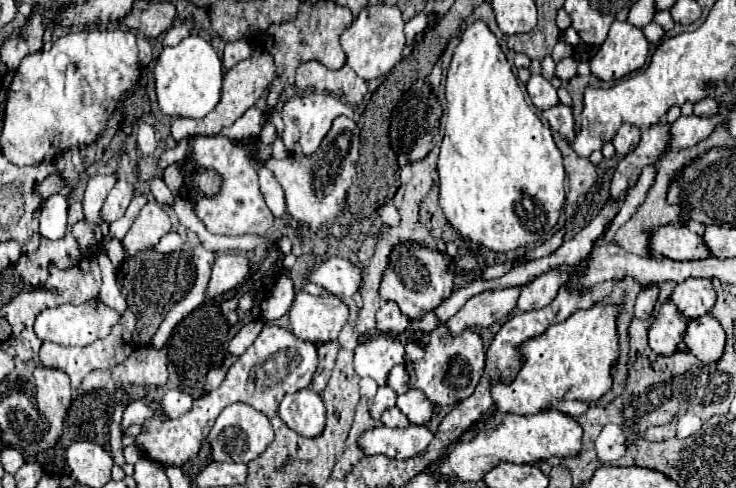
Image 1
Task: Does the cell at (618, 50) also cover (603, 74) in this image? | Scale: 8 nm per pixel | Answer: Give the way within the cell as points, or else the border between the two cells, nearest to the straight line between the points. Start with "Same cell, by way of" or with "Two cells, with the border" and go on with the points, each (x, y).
Same cell, by way of (614, 55)

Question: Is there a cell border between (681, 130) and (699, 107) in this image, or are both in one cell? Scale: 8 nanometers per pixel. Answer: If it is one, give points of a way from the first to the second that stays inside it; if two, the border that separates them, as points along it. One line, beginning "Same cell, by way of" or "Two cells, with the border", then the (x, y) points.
Two cells, with the border (694, 115), (701, 116), (703, 119), (709, 119), (709, 117), (714, 117), (715, 115), (719, 115), (721, 113)

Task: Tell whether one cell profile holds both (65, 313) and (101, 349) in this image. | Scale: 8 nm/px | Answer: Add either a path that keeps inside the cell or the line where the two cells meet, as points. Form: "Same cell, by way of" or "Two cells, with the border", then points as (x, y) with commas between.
Two cells, with the border (57, 344), (62, 346), (87, 346), (93, 344), (96, 340), (106, 338), (116, 325)

